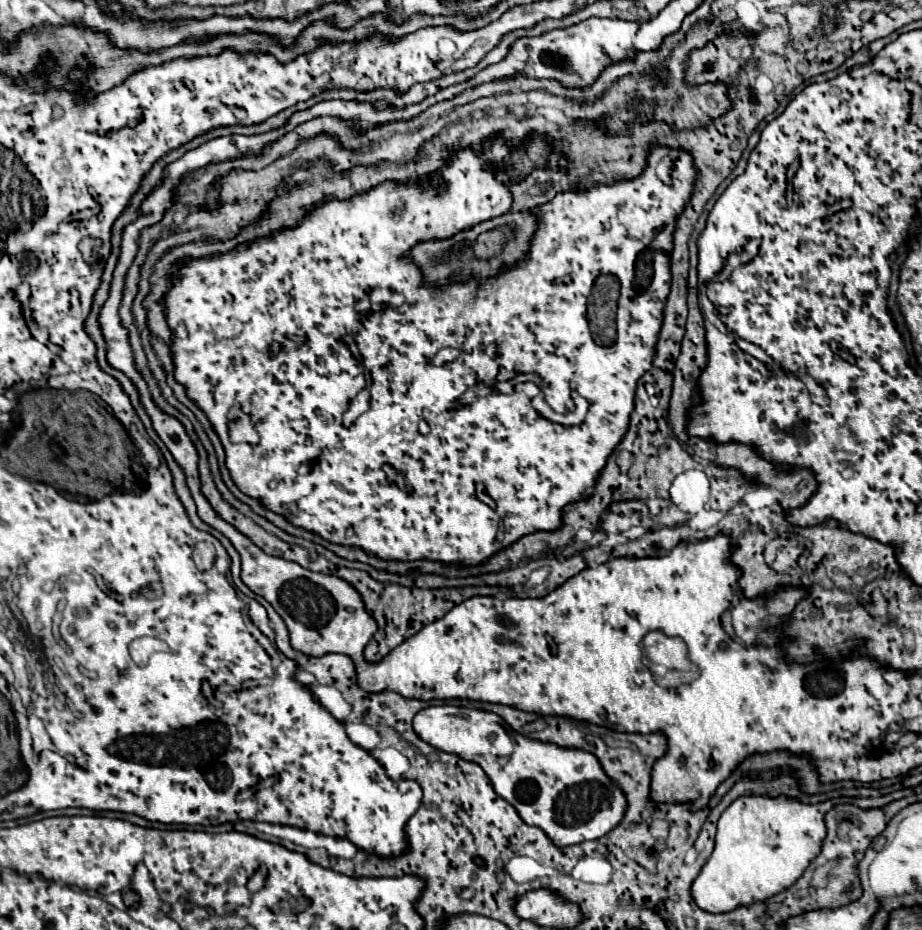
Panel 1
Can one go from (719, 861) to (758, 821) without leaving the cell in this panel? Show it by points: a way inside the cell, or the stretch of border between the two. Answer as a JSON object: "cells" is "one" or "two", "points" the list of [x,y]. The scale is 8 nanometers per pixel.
{"cells":"one","points":[[747,844]]}

